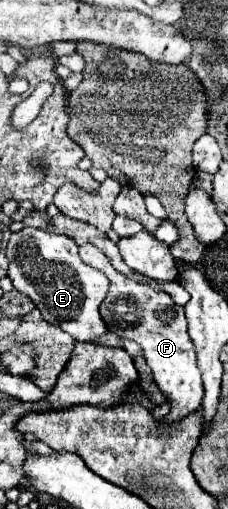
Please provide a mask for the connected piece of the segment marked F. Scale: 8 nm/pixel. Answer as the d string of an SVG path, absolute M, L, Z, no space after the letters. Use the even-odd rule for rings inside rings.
M90 243L82 245L80 257L86 265L96 267L110 279L110 291L108 291L104 303L100 305L102 319L108 325L108 331L118 333L124 339L132 339L144 349L146 363L152 369L152 379L158 385L158 389L164 391L166 401L170 403L170 411L164 417L164 423L170 425L170 423L176 423L176 421L188 417L190 413L194 413L196 407L200 407L200 403L202 403L204 387L200 381L200 369L196 367L194 345L186 331L184 309L180 305L176 305L168 293L156 291L144 283L130 281L126 275L118 273L110 265L108 257L94 245L90 245ZM120 325L134 325L134 327L120 327Z

